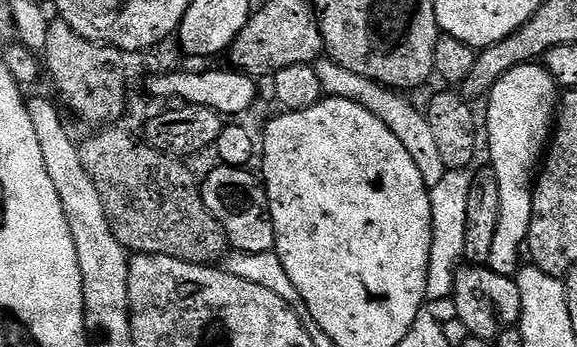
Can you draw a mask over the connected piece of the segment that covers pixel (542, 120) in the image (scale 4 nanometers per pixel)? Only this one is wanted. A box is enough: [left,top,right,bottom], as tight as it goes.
[485,63,557,277]

